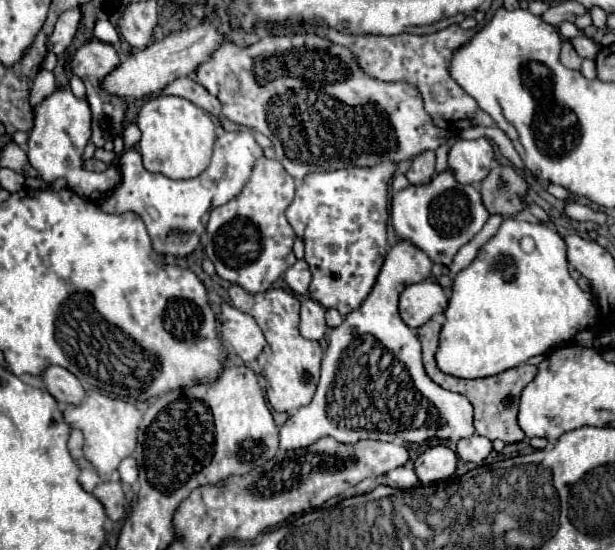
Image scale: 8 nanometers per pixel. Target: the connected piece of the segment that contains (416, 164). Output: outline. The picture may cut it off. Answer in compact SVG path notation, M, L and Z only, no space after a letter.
M432 150L416 156L412 160L412 166L410 166L408 174L406 174L408 182L410 184L428 184L434 176L434 160L436 160L436 156L434 156Z

